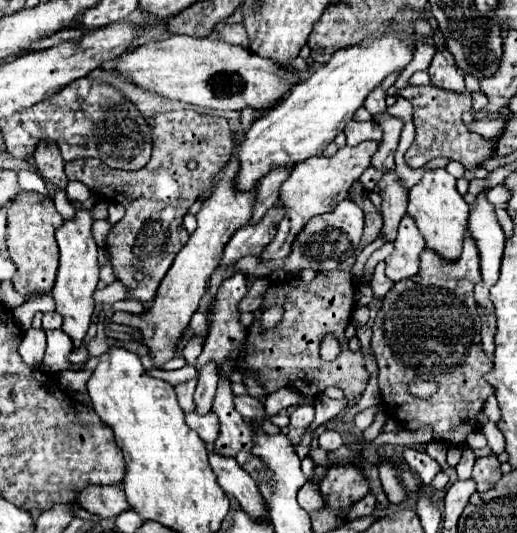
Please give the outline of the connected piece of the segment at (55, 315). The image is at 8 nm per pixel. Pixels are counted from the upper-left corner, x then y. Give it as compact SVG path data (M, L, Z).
M45 312L43 314L43 328L45 330L53 330L53 328L61 328L63 324L63 316L59 312Z

